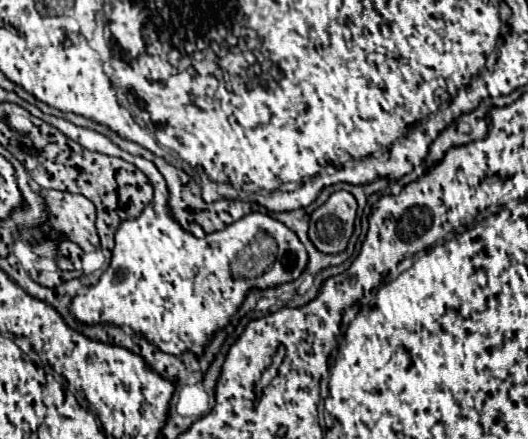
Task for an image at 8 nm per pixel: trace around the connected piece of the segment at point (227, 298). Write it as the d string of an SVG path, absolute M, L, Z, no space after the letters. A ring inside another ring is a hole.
M30 104L24 108L84 148L132 162L150 176L150 184L154 188L154 198L144 208L142 216L138 216L138 220L126 220L126 224L118 228L112 260L108 270L100 276L100 282L90 286L86 294L71 300L70 311L80 322L94 324L110 320L110 324L130 326L134 332L150 336L150 342L156 342L156 346L166 354L178 356L184 352L194 352L196 356L202 356L210 338L232 320L250 290L266 290L292 282L306 268L308 254L304 244L294 236L294 232L268 214L252 212L220 232L212 232L204 238L192 236L174 220L168 206L166 182L152 162L120 150L98 132L78 128L64 118L46 116ZM294 250L298 250L298 272L292 272L296 270L294 266L286 266L288 272L270 272L278 260L284 260L284 256Z

